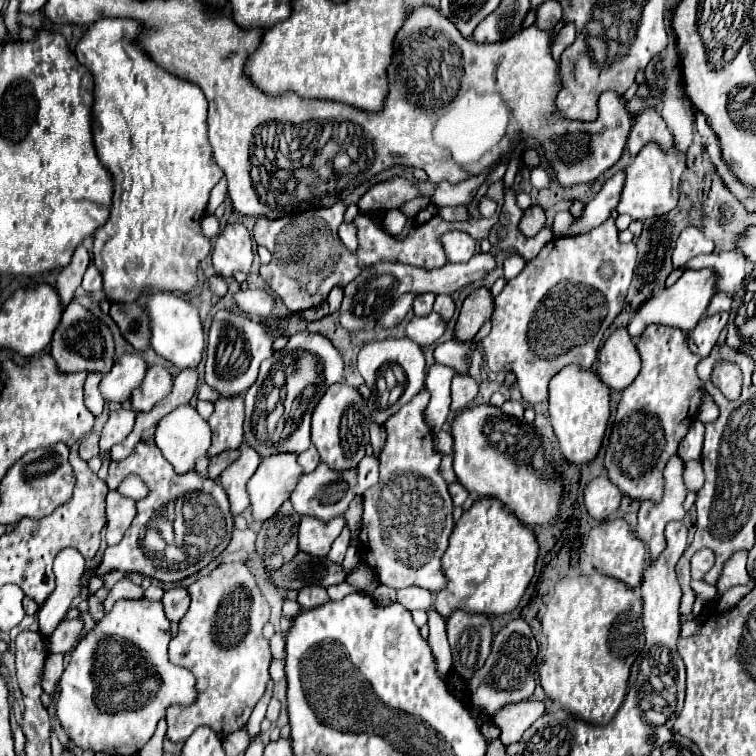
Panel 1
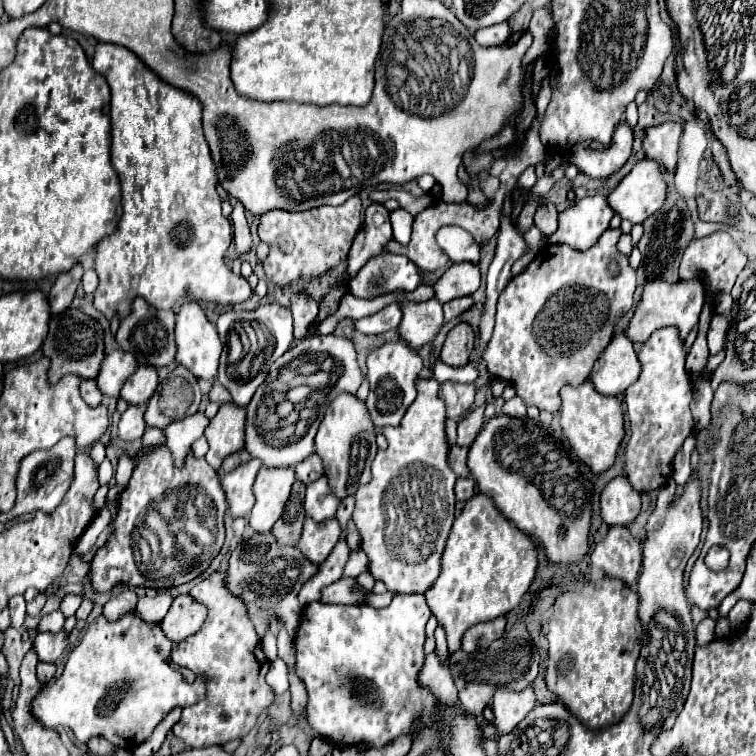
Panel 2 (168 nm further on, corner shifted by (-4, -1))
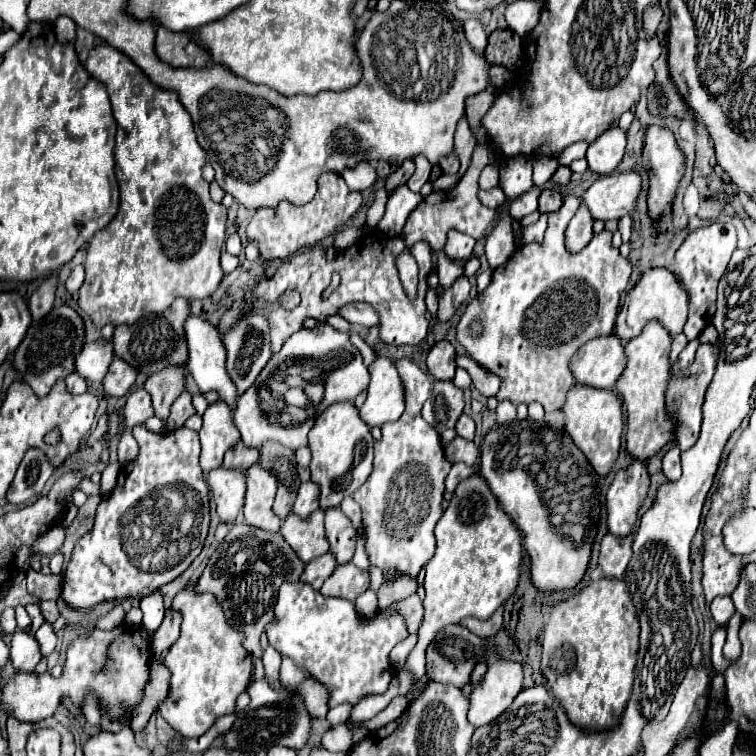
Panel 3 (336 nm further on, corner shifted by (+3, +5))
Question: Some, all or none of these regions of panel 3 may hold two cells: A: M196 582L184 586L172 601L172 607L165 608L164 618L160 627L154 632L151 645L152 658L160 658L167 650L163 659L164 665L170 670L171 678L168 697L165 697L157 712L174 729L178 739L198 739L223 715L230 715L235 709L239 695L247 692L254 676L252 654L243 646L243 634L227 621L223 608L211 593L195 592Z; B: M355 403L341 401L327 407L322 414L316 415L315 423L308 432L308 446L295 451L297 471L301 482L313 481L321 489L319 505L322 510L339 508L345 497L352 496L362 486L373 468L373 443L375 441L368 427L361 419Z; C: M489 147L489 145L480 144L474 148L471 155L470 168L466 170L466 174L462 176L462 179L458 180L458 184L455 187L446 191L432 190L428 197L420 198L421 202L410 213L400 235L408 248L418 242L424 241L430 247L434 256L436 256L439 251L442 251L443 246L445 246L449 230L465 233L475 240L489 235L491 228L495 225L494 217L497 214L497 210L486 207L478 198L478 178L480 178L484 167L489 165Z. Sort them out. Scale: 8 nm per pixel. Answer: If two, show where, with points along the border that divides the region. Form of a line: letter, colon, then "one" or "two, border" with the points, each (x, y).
A: two, border (171, 608), (174, 608), (182, 617), (178, 636), (166, 649)
B: two, border (308, 446), (311, 452), (309, 462), (311, 479)
C: one

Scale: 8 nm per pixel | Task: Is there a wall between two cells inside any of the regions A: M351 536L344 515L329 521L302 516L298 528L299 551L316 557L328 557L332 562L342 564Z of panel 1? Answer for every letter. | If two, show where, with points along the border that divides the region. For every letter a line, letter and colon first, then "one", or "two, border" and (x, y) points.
A: two, border (346, 525), (333, 540), (328, 556)

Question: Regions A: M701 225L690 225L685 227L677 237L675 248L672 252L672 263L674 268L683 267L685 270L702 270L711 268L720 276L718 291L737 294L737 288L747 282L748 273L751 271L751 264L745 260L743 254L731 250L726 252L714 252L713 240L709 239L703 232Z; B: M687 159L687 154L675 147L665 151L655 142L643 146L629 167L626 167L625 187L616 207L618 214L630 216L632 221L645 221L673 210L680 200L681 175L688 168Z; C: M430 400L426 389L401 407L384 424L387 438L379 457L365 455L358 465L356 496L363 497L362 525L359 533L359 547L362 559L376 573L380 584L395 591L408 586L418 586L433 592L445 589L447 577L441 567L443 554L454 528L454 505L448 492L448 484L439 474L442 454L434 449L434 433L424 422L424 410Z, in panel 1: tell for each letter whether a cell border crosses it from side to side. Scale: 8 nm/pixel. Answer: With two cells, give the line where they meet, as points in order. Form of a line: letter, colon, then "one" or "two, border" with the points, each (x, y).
A: two, border (712, 253), (695, 255), (681, 266)
B: one
C: two, border (378, 457), (377, 480), (362, 495)

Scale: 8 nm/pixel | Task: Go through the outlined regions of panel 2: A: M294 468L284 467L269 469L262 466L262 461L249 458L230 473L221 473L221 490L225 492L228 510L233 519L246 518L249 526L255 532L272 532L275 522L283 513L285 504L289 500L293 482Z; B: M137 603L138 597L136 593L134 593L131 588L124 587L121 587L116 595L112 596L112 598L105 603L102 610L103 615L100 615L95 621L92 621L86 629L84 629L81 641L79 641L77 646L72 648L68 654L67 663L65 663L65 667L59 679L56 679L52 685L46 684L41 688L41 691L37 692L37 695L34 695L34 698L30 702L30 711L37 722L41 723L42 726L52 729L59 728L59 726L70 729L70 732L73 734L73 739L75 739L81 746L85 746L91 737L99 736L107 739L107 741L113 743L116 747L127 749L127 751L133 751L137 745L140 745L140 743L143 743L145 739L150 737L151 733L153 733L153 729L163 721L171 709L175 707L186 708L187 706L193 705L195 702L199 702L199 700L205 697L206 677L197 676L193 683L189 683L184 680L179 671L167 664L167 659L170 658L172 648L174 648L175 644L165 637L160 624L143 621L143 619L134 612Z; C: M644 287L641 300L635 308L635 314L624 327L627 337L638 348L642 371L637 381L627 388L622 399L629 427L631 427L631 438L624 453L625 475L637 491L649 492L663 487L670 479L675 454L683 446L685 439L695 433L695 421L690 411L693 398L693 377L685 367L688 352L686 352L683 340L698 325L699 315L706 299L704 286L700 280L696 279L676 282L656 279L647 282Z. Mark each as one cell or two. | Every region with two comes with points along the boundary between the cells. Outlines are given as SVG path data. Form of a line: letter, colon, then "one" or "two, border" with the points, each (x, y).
A: two, border (262, 466), (258, 470), (251, 488), (255, 501), (247, 518)
B: two, border (133, 612), (123, 614), (113, 621), (102, 616)
C: two, border (682, 340), (678, 336), (677, 329), (669, 325), (657, 328), (637, 347)

